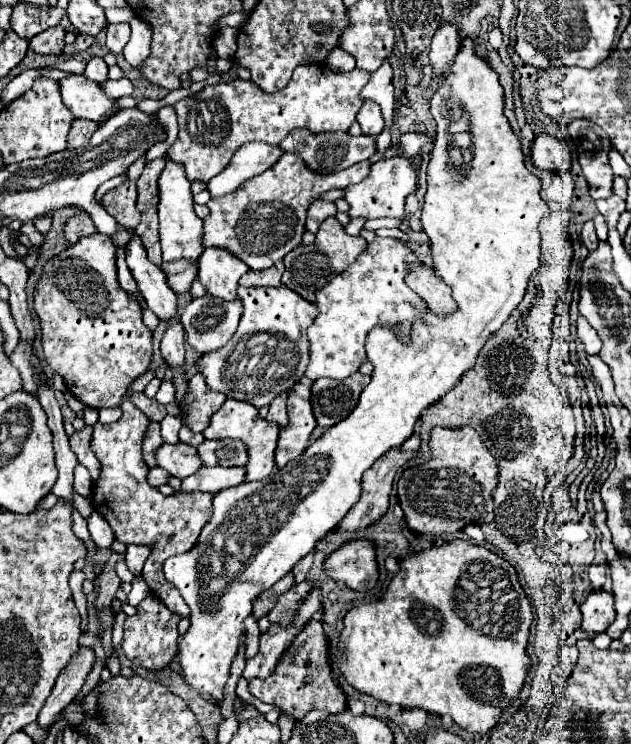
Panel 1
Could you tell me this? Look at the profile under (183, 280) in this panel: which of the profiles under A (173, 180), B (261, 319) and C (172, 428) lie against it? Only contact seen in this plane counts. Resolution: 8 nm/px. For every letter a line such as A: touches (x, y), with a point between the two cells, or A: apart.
A: touches (179, 259)
B: apart
C: apart

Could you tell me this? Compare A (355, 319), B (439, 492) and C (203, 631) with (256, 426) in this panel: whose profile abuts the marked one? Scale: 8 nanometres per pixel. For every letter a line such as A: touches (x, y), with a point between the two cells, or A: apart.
A: apart
B: apart
C: touches (259, 479)

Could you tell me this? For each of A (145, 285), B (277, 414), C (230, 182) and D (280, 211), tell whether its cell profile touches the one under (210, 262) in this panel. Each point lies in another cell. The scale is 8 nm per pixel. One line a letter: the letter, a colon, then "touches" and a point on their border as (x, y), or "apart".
A: apart
B: apart
C: apart
D: touches (231, 254)

